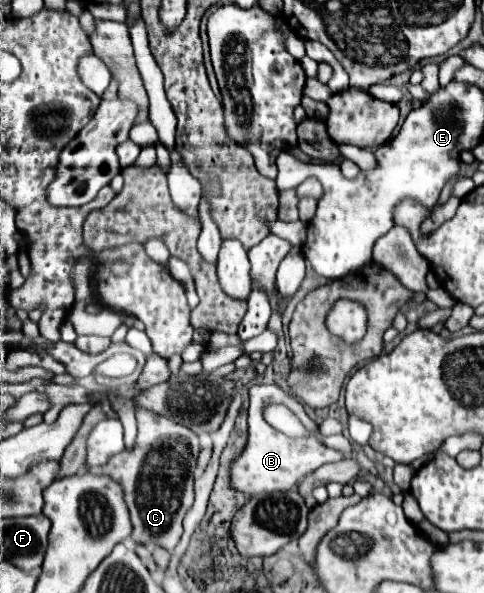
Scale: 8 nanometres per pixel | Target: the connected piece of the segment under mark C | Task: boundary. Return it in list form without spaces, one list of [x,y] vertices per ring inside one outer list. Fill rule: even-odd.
[[[138,410],[136,412],[138,420],[138,436],[132,446],[132,450],[124,450],[120,454],[114,454],[102,468],[100,472],[104,476],[110,476],[114,482],[118,482],[124,490],[124,500],[130,510],[130,520],[132,520],[132,540],[138,544],[148,544],[148,542],[158,542],[166,550],[174,550],[182,536],[182,518],[186,510],[194,502],[194,468],[196,468],[196,458],[200,452],[200,442],[198,436],[176,422],[170,422],[168,418],[162,418],[160,414]]]

